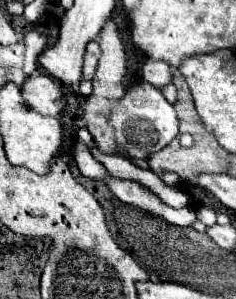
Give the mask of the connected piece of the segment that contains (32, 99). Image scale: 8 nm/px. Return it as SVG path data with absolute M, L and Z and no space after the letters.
M33 72L23 82L21 94L23 100L43 116L59 116L65 106L65 98L59 82L41 72Z

